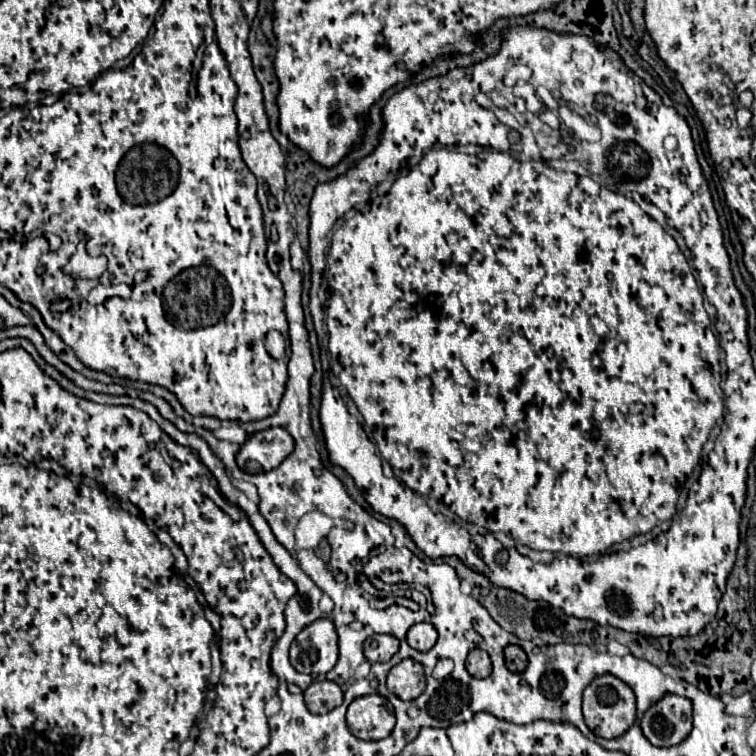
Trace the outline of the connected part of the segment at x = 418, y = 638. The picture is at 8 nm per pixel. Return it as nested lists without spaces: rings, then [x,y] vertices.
[[[413,624],[407,632],[407,642],[415,650],[431,650],[437,642],[437,630],[433,624]]]

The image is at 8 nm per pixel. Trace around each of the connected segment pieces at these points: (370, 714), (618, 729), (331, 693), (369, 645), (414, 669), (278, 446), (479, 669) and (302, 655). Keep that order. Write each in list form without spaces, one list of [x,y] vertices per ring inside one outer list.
[[[369,694],[349,704],[347,726],[361,740],[383,740],[395,726],[395,714],[385,708],[383,696]]]
[[[613,674],[595,676],[583,692],[583,716],[589,730],[601,738],[617,738],[627,732],[635,722],[635,694]]]
[[[315,682],[305,690],[305,704],[313,714],[327,714],[343,704],[343,688],[337,682]]]
[[[373,634],[365,640],[363,648],[369,662],[387,662],[399,650],[399,640],[391,634]]]
[[[411,658],[401,660],[387,676],[387,688],[401,700],[415,700],[425,690],[423,666]]]
[[[267,428],[247,438],[237,454],[243,472],[267,472],[277,468],[295,448],[295,440],[285,428]]]
[[[475,648],[469,652],[467,656],[467,670],[471,676],[477,676],[477,678],[485,678],[491,674],[491,660],[489,660],[489,654],[481,648]]]
[[[319,618],[303,628],[291,644],[291,664],[303,674],[327,674],[339,658],[335,624]]]

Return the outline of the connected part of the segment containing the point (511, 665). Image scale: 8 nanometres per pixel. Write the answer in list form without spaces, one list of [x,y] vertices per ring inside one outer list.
[[[509,644],[505,648],[505,664],[511,672],[523,672],[527,668],[527,656],[519,646]]]

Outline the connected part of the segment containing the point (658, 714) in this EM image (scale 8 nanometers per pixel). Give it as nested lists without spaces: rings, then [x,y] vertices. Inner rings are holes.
[[[665,694],[641,718],[641,730],[653,746],[675,746],[691,732],[691,700]]]

